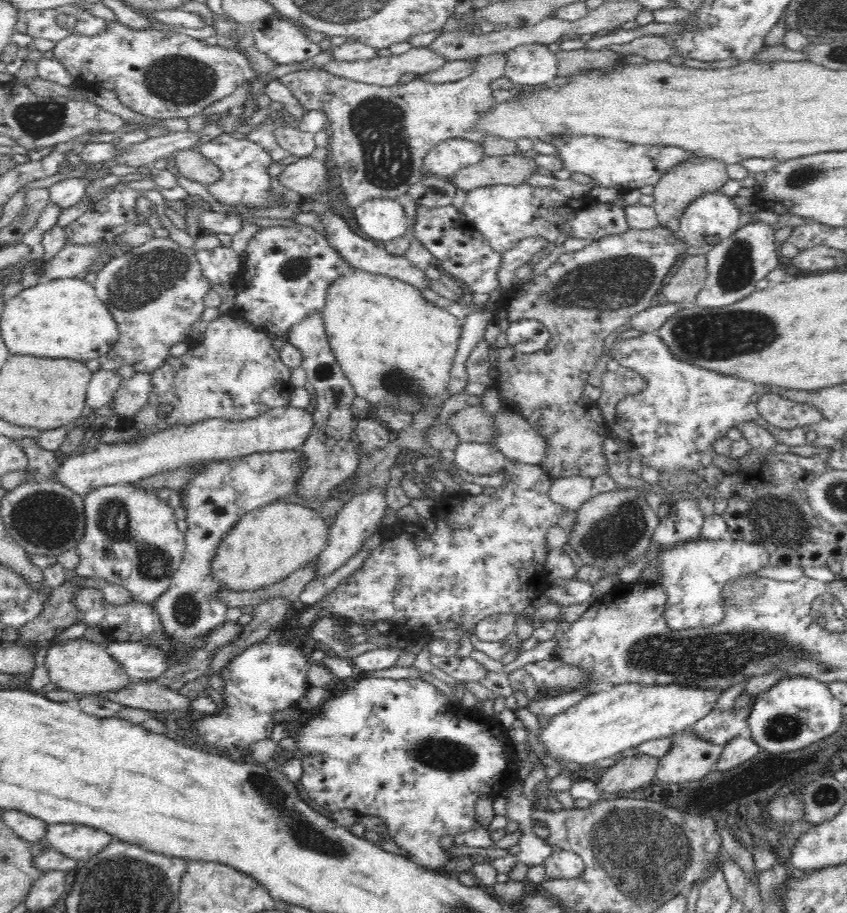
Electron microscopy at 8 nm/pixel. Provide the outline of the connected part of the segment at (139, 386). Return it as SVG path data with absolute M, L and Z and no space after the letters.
M134 373L130 378L121 382L111 402L113 412L118 416L130 418L149 401L152 390L151 373Z

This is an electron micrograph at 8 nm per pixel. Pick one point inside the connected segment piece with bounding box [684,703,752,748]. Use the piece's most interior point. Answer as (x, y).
(719, 727)

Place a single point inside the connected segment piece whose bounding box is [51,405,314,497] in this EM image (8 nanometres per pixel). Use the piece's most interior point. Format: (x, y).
(284, 428)

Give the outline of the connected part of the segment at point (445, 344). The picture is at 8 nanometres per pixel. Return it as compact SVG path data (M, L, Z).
M354 269L351 273L337 278L336 282L330 286L327 301L322 313L325 322L325 331L329 338L329 345L341 369L344 371L346 378L351 382L355 394L367 400L372 406L373 404L377 405L378 403L382 403L382 405L386 405L386 407L392 407L392 409L414 414L423 408L427 409L429 406L440 407L444 401L451 396L447 388L449 387L451 366L453 365L453 360L459 347L462 321L448 313L446 307L439 307L434 302L424 299L420 290L415 286L397 278Z

